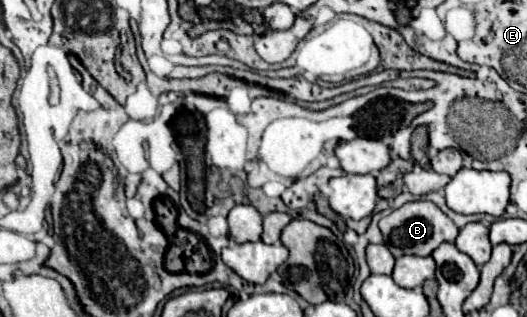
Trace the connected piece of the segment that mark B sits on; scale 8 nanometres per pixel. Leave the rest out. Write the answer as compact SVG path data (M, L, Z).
M411 201L411 203L405 203L403 207L395 209L387 217L383 217L379 221L379 229L383 233L383 239L389 245L401 249L407 255L419 255L419 257L431 255L433 249L437 249L445 241L455 241L455 237L459 233L457 225L431 201Z

